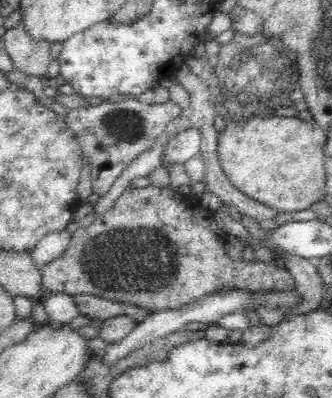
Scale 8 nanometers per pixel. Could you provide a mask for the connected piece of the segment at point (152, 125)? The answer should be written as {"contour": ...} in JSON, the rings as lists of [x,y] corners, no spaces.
{"contour":[[[129,97],[114,103],[103,101],[96,106],[72,109],[63,115],[69,129],[79,141],[83,158],[90,160],[93,192],[100,197],[106,194],[126,167],[154,144],[167,124],[178,118],[181,111],[172,100],[151,103]]]}

